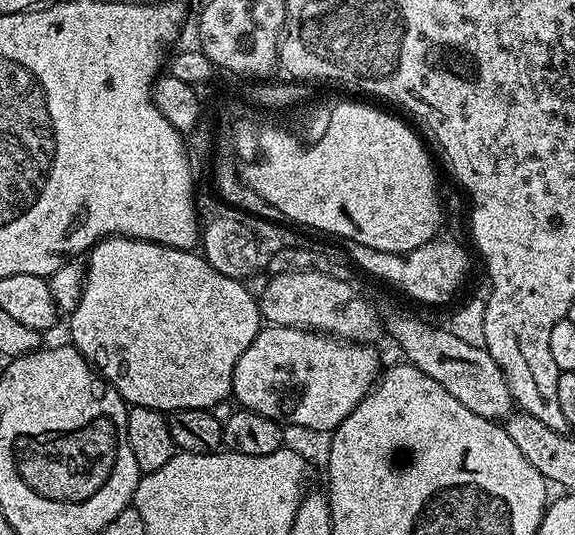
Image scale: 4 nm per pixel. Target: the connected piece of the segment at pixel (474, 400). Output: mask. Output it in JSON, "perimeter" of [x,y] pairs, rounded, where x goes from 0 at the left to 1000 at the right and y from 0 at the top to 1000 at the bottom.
{"perimeter":[[[758,613],[751,624],[703,628],[690,643],[713,682],[725,686],[739,703],[760,710],[781,740],[802,748],[816,770],[830,770],[830,778],[856,785],[875,785],[890,772],[892,753],[882,707],[871,688],[857,673],[849,654],[837,647],[809,643],[809,636],[795,636],[783,613]]]}

